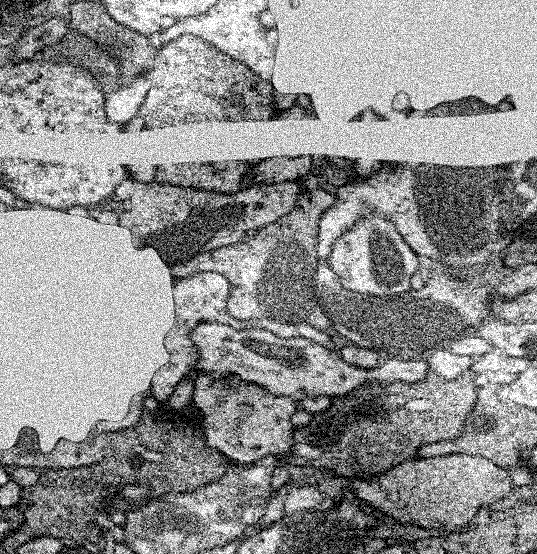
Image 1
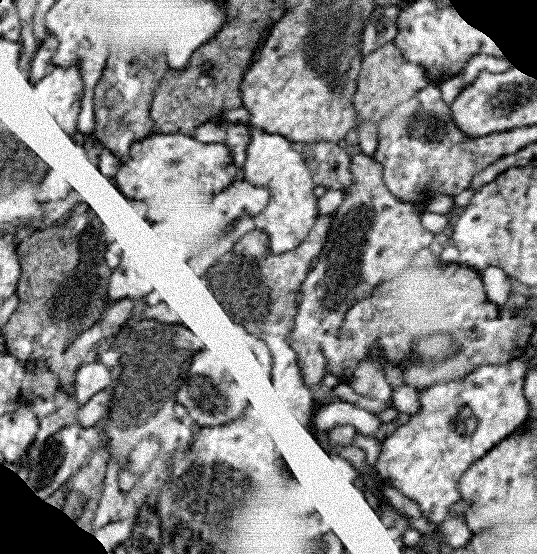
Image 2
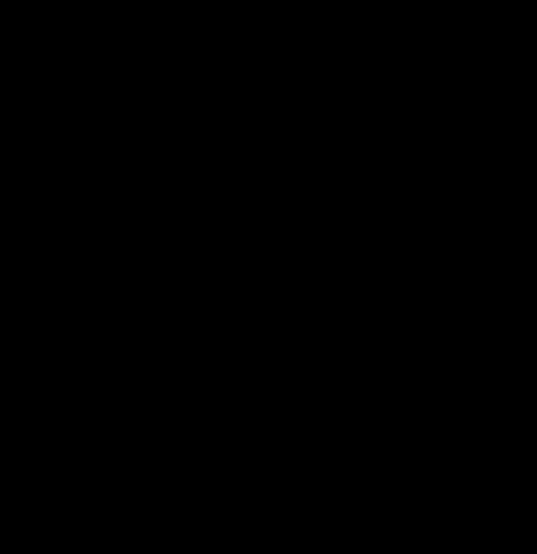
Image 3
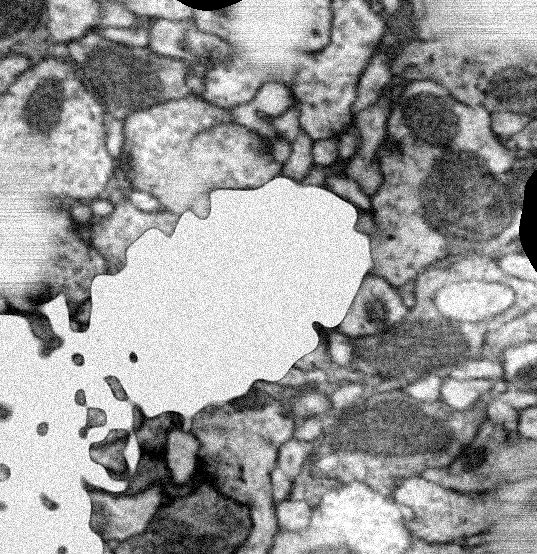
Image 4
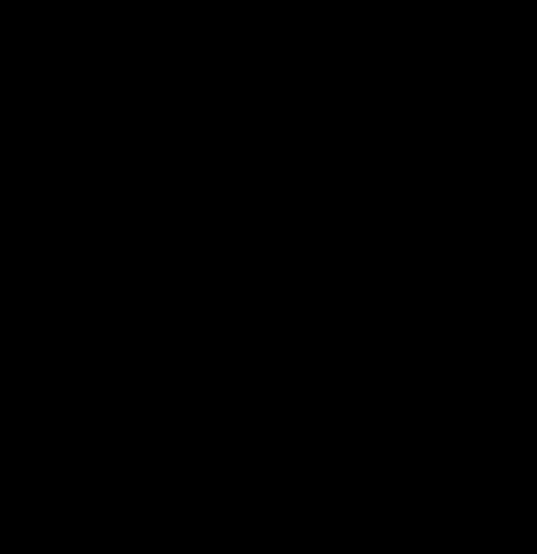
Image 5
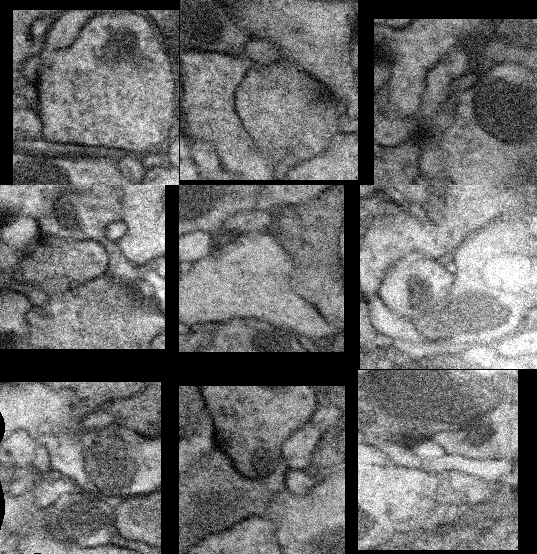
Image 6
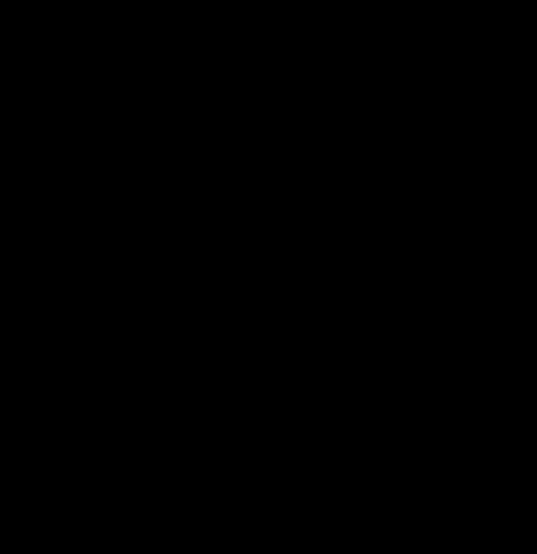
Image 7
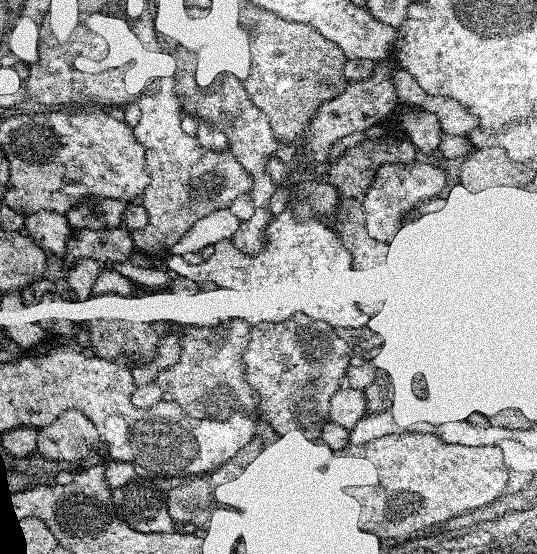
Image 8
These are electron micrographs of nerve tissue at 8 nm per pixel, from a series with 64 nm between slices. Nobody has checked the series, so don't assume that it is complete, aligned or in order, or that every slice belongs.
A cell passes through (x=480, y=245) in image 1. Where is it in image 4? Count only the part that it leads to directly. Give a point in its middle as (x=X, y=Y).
(x=433, y=164)

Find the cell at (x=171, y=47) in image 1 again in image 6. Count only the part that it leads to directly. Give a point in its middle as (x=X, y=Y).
(x=207, y=113)

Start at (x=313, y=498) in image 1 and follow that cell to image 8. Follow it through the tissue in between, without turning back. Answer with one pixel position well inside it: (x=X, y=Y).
(x=336, y=438)

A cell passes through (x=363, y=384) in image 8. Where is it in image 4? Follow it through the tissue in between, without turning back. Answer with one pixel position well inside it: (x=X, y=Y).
(x=310, y=432)

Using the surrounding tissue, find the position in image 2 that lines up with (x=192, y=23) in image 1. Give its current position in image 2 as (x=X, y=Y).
(x=528, y=360)

